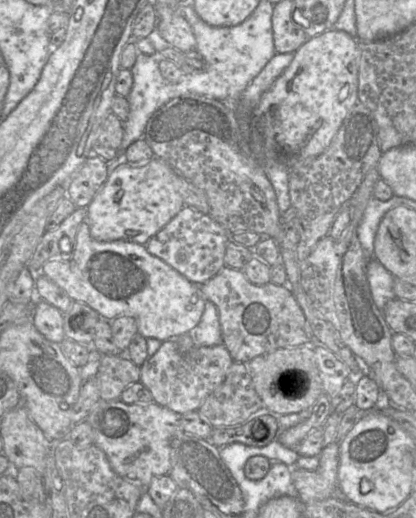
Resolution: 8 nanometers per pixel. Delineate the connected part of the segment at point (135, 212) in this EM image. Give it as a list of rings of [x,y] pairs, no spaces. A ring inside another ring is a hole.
[[[157,157],[141,167],[122,163],[110,168],[106,181],[86,207],[91,237],[101,242],[125,240],[145,245],[185,206],[174,186],[176,176],[175,171]]]

